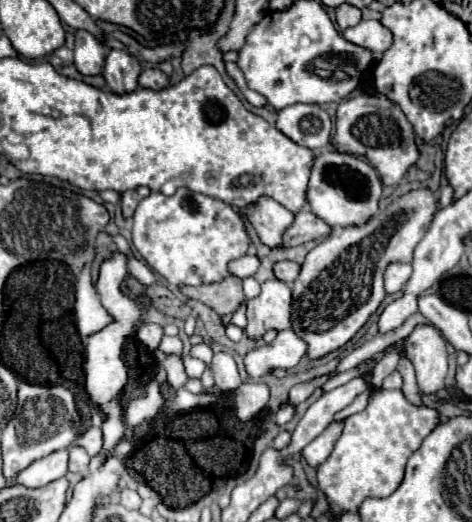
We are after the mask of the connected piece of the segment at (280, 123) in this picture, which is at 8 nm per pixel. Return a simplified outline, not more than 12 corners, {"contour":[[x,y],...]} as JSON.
{"contour":[[316,104],[278,112],[276,128],[310,150],[330,142],[330,116]]}

